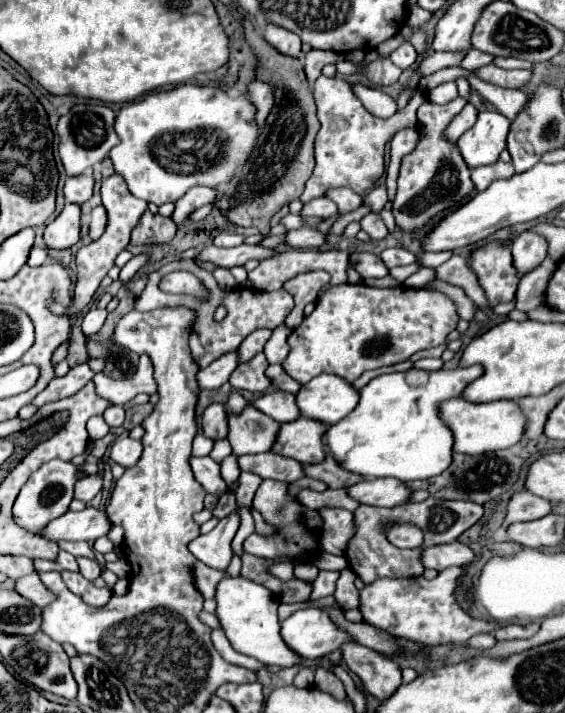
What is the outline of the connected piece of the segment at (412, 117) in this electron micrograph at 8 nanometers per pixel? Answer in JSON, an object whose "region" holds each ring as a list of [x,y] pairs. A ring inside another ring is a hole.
{"region":[[[320,76],[314,84],[314,100],[316,100],[316,106],[318,106],[318,120],[320,120],[322,128],[318,130],[316,142],[314,142],[316,144],[316,168],[314,168],[310,180],[306,182],[306,190],[300,196],[302,204],[308,204],[314,198],[326,196],[328,190],[342,188],[342,186],[352,188],[360,196],[370,192],[386,172],[386,144],[394,138],[396,132],[400,132],[404,128],[410,128],[410,126],[416,126],[416,110],[422,104],[424,98],[426,98],[426,94],[418,92],[410,100],[410,104],[404,110],[398,110],[392,118],[376,118],[362,106],[362,102],[358,100],[358,96],[352,90],[352,84],[348,84],[346,80],[340,80],[340,78]]]}

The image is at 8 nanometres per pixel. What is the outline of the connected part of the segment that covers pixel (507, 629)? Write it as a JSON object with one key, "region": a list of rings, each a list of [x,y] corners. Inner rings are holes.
{"region":[[[532,622],[532,624],[526,624],[526,626],[520,626],[520,624],[508,624],[508,626],[502,626],[494,632],[496,640],[514,640],[514,638],[530,638],[538,632],[540,624],[538,622]]]}

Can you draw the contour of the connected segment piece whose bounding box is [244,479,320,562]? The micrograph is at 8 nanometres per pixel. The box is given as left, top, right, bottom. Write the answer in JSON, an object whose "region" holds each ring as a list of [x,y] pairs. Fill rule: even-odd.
{"region":[[[265,479],[255,493],[252,506],[264,516],[266,522],[276,526],[276,536],[272,538],[262,538],[256,532],[252,536],[248,536],[244,540],[244,552],[260,556],[260,558],[276,558],[280,554],[292,556],[292,558],[300,558],[304,562],[310,562],[310,558],[320,554],[320,546],[318,546],[318,534],[314,532],[306,532],[304,526],[300,524],[300,514],[304,510],[304,506],[296,500],[292,500],[288,496],[288,484],[276,482],[276,480]]]}

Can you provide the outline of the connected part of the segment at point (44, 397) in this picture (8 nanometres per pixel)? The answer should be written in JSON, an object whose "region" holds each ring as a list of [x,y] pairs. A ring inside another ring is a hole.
{"region":[[[78,364],[74,368],[70,368],[70,372],[62,378],[54,378],[34,400],[34,406],[42,406],[46,402],[54,402],[66,396],[72,396],[76,392],[80,392],[80,388],[84,388],[84,384],[88,384],[92,380],[94,372],[88,370],[88,364]]]}

